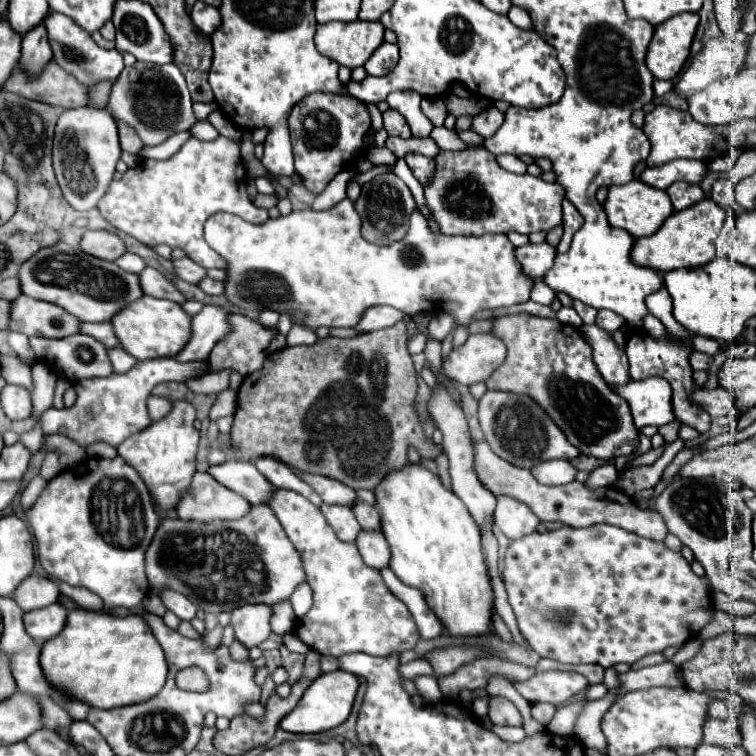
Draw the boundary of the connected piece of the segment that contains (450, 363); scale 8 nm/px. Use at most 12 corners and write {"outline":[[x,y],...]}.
{"outline":[[471,334],[441,358],[445,376],[471,386],[505,360],[493,334]]}

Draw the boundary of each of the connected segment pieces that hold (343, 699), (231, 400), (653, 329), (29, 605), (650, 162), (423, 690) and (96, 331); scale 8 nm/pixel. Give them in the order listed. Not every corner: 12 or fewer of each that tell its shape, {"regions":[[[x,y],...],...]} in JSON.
{"regions":[[[325,672],[281,718],[287,732],[325,732],[351,714],[355,674]],[[235,390],[219,392],[211,410],[211,422],[221,416],[233,416]],[[647,316],[643,328],[651,336],[665,340],[669,330],[659,318]],[[31,574],[13,600],[23,612],[47,608],[59,598],[51,578]],[[671,106],[645,116],[647,166],[727,154],[719,126]],[[420,676],[415,681],[418,694],[427,703],[443,699],[437,679]],[[109,322],[81,324],[81,334],[89,334],[107,350],[121,348]]]}

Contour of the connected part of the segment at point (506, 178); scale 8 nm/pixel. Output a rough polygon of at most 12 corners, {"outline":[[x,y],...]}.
{"outline":[[485,146],[439,150],[423,190],[443,234],[563,224],[565,188]]}

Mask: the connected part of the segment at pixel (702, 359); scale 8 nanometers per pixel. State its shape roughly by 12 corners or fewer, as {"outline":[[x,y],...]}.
{"outline":[[699,350],[691,352],[693,370],[709,370],[711,358]]}

